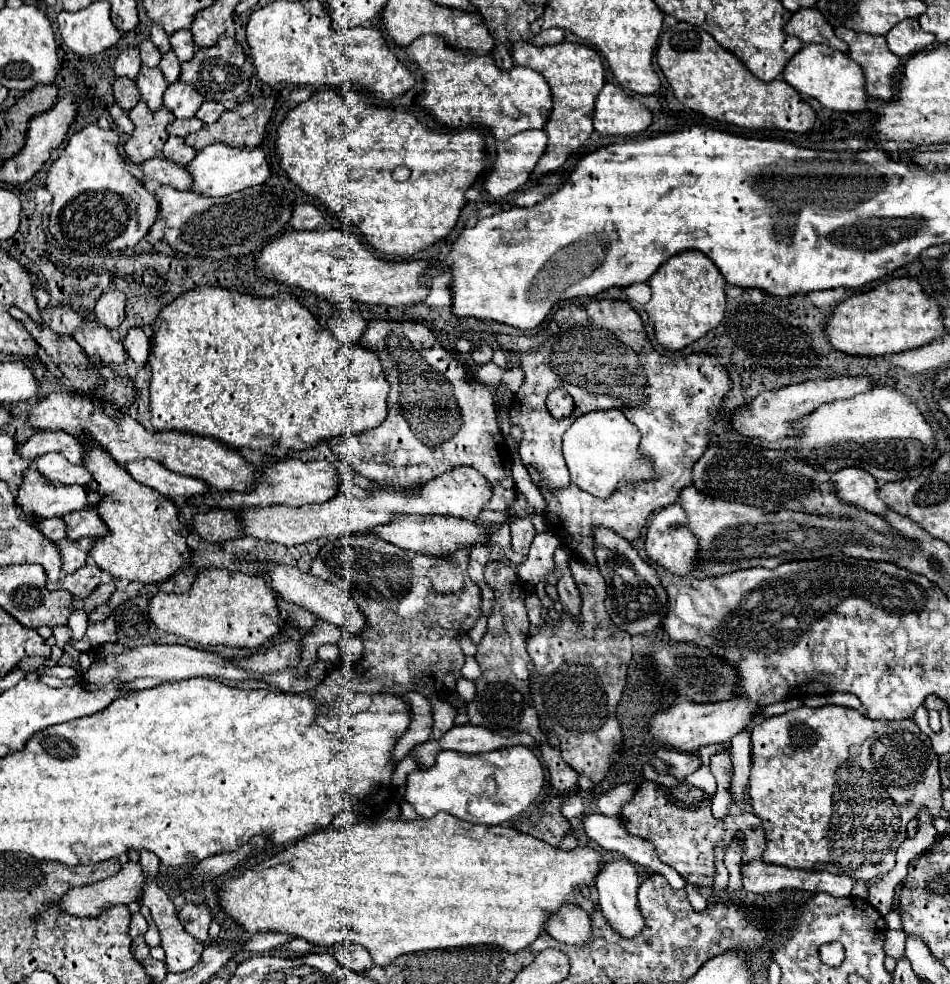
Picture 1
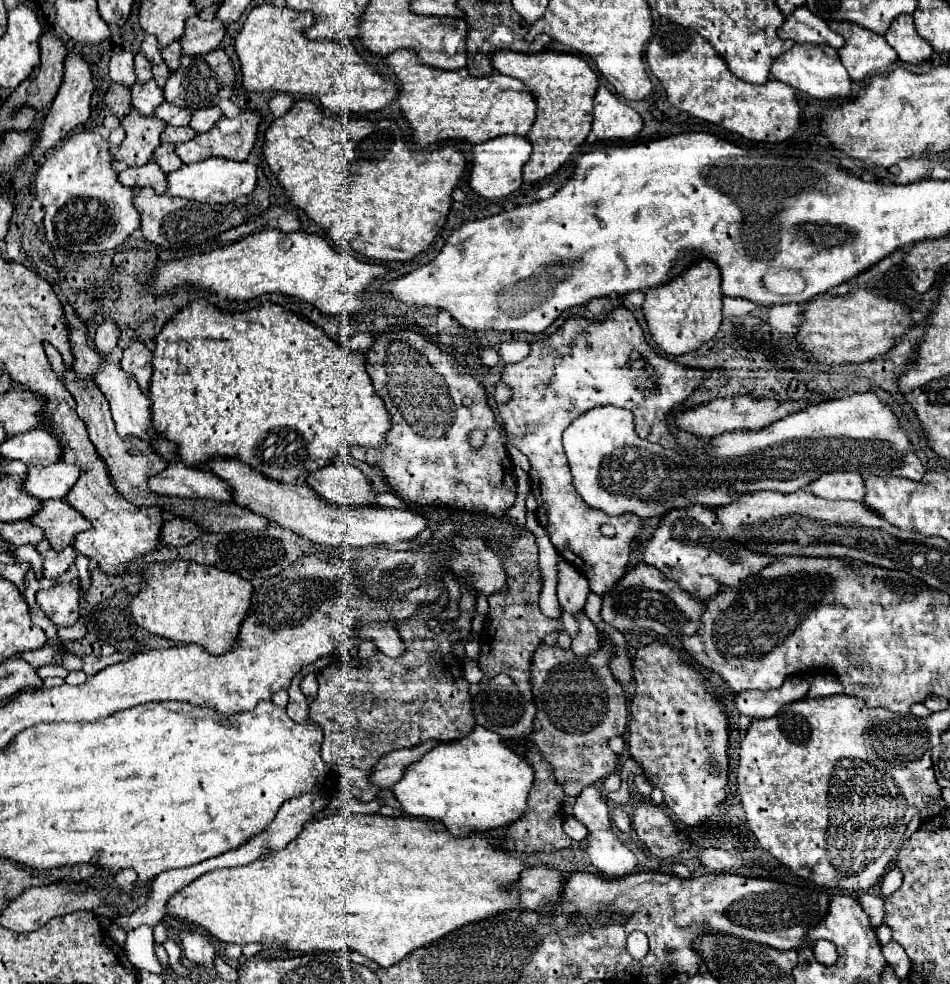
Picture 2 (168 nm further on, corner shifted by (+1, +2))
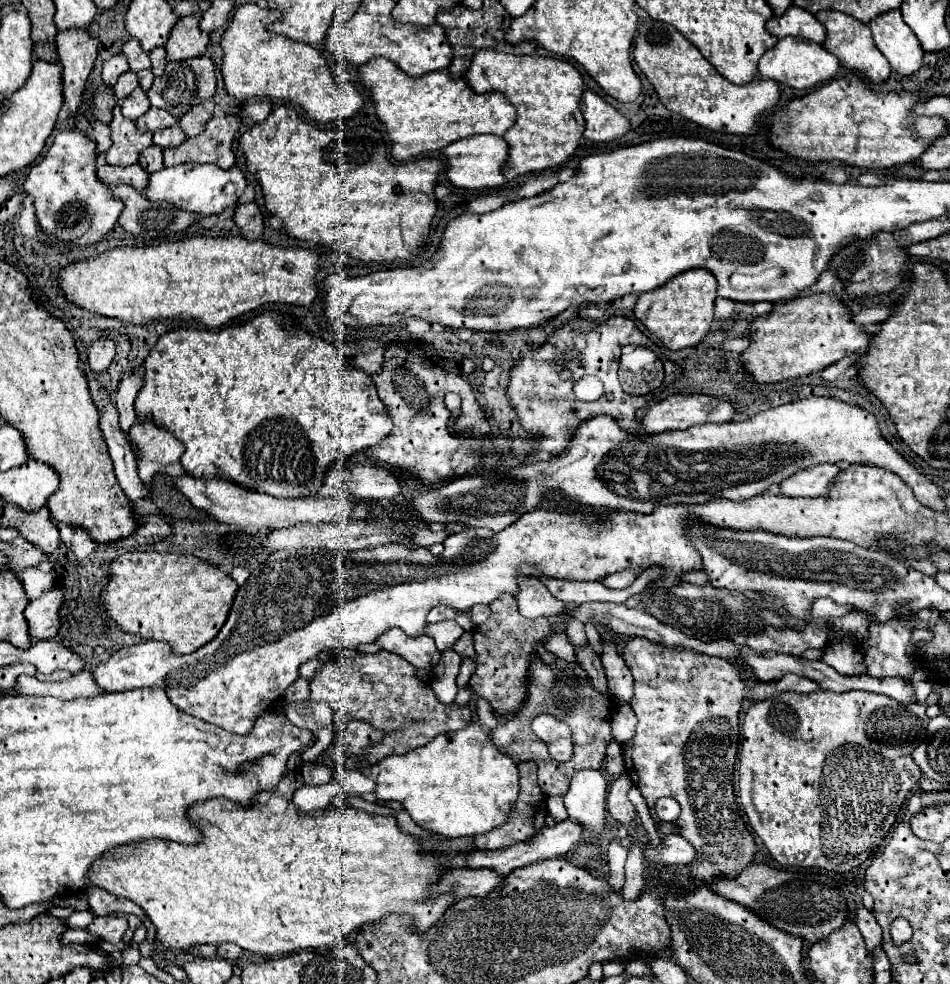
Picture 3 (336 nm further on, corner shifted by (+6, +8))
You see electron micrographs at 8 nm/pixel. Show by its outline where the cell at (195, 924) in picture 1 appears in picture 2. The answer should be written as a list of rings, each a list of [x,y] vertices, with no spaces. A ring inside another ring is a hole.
[[[189,929],[181,931],[181,945],[183,945],[183,953],[189,961],[203,965],[203,967],[213,965],[215,947],[207,935],[203,935],[199,931],[189,931]]]

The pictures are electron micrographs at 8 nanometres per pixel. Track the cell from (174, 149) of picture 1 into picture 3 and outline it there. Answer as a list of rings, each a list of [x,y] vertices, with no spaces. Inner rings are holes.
[[[150,145],[146,147],[140,157],[138,157],[138,165],[142,165],[144,171],[148,173],[154,173],[154,171],[160,171],[164,167],[162,163],[162,149],[158,145]]]

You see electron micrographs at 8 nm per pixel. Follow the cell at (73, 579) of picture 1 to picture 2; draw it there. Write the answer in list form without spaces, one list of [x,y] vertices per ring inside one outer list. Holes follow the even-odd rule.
[[[69,581],[39,589],[37,603],[55,625],[73,625],[79,619],[79,585]]]

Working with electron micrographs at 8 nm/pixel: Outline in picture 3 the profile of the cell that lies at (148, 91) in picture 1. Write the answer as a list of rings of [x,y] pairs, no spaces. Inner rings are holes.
[[[136,87],[136,89],[132,91],[132,95],[130,95],[128,99],[124,99],[124,103],[122,103],[122,115],[124,115],[126,119],[132,119],[132,121],[136,121],[136,119],[138,119],[140,115],[144,115],[148,109],[150,109],[150,101],[148,101],[146,93],[144,93],[140,87]]]

